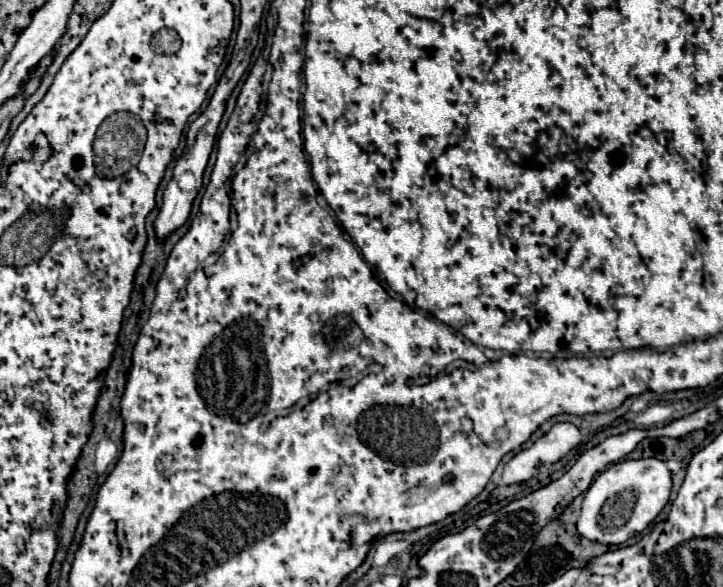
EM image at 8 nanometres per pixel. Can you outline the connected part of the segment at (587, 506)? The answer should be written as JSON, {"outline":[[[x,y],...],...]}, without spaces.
{"outline":[[[653,457],[651,459],[627,459],[627,461],[621,461],[621,463],[609,465],[591,483],[591,487],[585,491],[583,509],[581,509],[581,515],[579,515],[579,521],[577,521],[577,531],[589,541],[597,541],[597,543],[603,543],[603,545],[621,545],[629,537],[635,537],[649,527],[649,523],[667,505],[669,493],[671,493],[671,471],[659,459],[653,459]]]}

